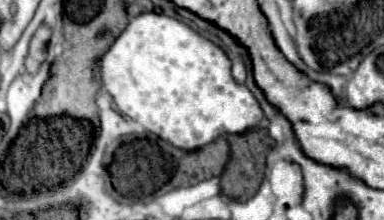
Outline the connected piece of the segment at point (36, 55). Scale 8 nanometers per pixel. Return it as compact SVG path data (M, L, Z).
M45 24L39 26L39 30L33 34L31 46L29 46L29 56L27 56L27 70L29 72L37 72L37 68L45 60L49 38L51 38L51 28Z

